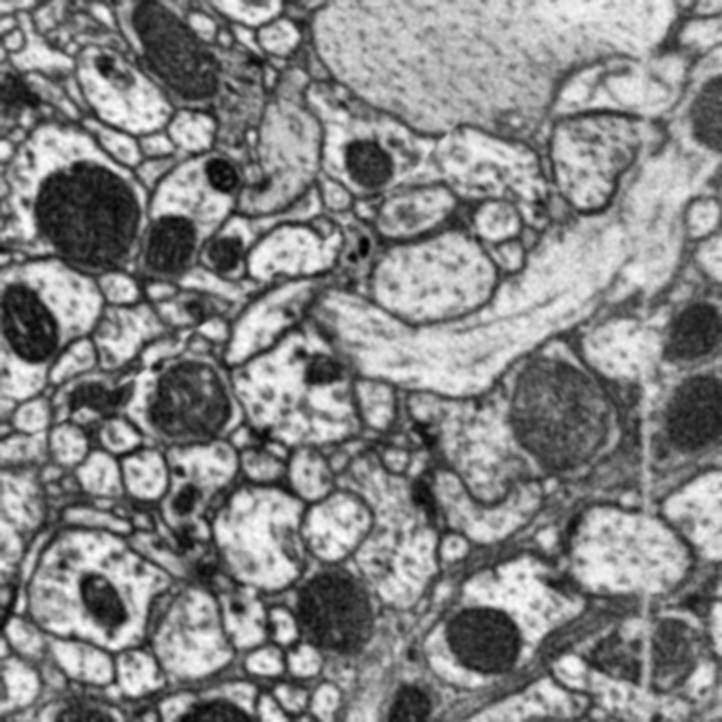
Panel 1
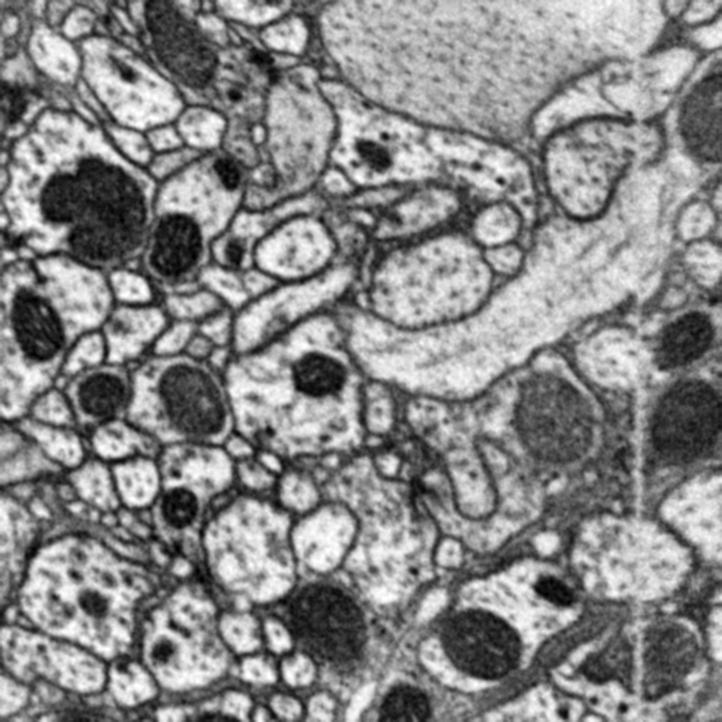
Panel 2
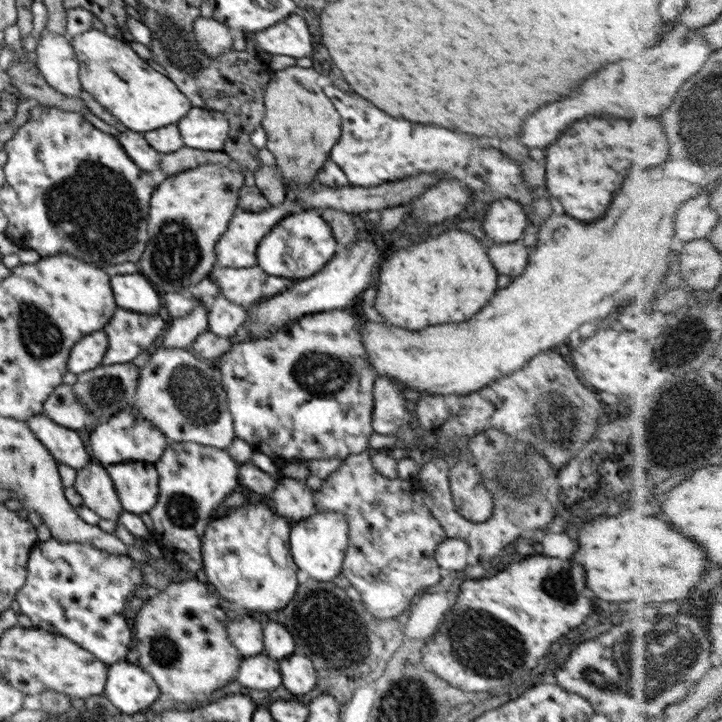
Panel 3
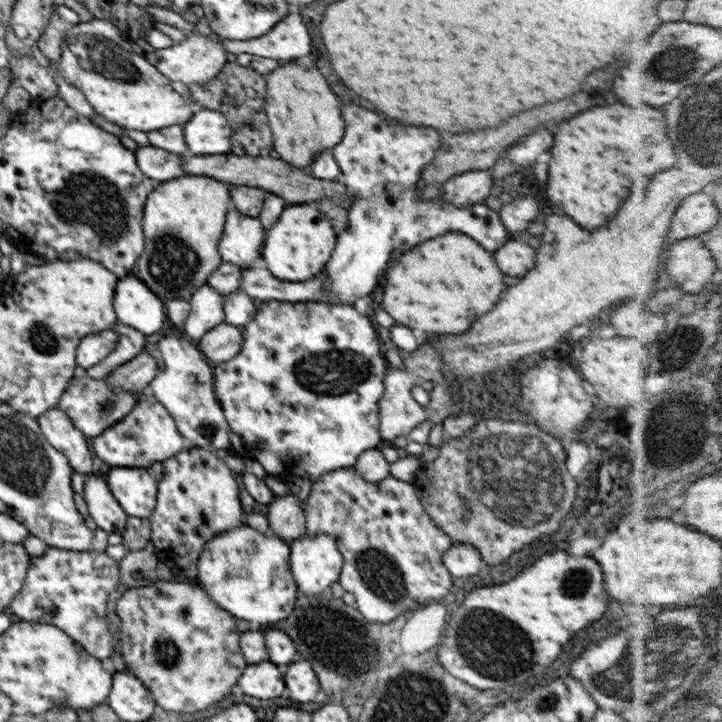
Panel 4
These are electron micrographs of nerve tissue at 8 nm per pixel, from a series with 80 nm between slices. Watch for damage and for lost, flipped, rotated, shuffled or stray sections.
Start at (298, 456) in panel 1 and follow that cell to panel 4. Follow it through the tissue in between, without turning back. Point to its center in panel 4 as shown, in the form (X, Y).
(286, 515)

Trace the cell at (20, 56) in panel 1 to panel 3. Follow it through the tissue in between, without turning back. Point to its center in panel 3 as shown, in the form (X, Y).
(57, 63)

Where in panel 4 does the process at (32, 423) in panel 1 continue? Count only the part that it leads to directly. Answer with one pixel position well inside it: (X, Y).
(93, 405)

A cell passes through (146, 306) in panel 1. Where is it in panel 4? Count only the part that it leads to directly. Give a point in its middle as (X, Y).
(131, 342)

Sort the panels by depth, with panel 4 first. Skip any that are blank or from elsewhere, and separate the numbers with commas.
4, 3, 2, 1

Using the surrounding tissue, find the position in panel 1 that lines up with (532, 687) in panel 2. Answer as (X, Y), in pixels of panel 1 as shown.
(539, 682)

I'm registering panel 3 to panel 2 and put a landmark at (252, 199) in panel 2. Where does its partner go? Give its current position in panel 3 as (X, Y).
(252, 199)

